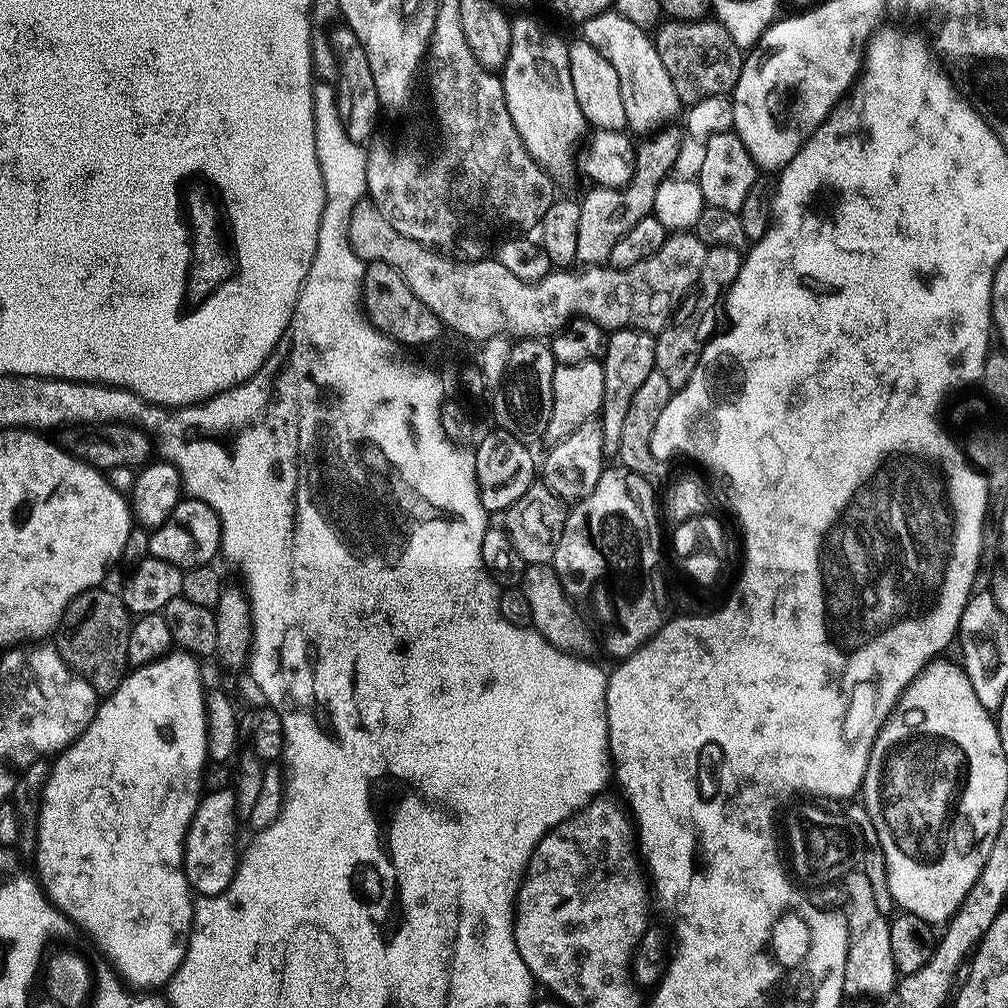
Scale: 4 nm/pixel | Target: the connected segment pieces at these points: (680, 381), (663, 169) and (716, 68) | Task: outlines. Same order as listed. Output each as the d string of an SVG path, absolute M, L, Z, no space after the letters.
M730 246L709 248L706 262L702 262L702 274L698 274L698 282L684 297L684 301L672 315L670 323L656 336L655 371L661 372L674 390L684 388L686 382L690 382L690 374L694 374L702 358L702 350L717 331L716 312L718 316L718 309L721 307L728 287L738 278L738 270L743 265L744 256L741 249Z
M660 126L645 135L640 145L636 144L631 157L632 176L623 187L608 188L592 186L580 200L578 214L578 254L577 261L584 266L604 266L608 264L610 250L618 243L618 238L630 230L630 226L642 218L653 215L655 195L658 186L676 167L678 152L682 147L685 129Z
M670 18L663 22L657 25L653 40L680 102L691 106L702 98L729 95L740 78L744 52L720 21L715 18L693 21Z

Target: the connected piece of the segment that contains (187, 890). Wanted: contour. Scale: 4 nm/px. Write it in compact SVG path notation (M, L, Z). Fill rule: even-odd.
M173 650L154 662L132 668L125 675L124 681L97 703L96 713L88 729L55 757L56 762L53 761L44 791L44 801L40 807L40 825L34 849L34 872L40 887L44 889L49 900L53 900L56 905L69 912L75 921L86 926L95 947L97 944L108 955L107 963L136 990L163 989L178 970L192 937L194 891L184 873L184 839L202 799L204 774L209 763L206 687L204 688L204 680L200 677L200 668L196 664L199 663L194 662L190 653Z

